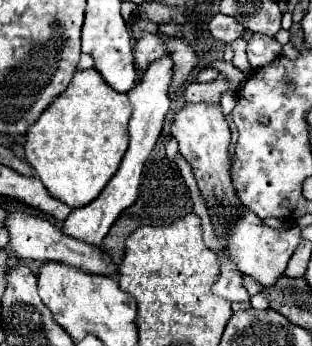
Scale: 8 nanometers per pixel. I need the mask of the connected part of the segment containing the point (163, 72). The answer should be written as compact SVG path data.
M164 57L164 59L158 59L156 63L152 63L152 67L148 67L148 71L142 75L142 81L132 91L128 91L128 99L134 107L134 113L132 113L132 119L130 119L130 147L128 147L128 151L122 159L120 169L110 179L106 189L86 207L72 209L72 213L68 215L68 219L62 225L64 235L68 235L72 239L78 239L82 243L100 247L102 239L108 235L110 227L120 217L120 213L136 201L144 163L146 163L150 151L154 149L154 145L156 145L156 141L162 133L164 117L166 117L166 111L170 107L170 97L168 97L170 81L172 81L172 59Z

